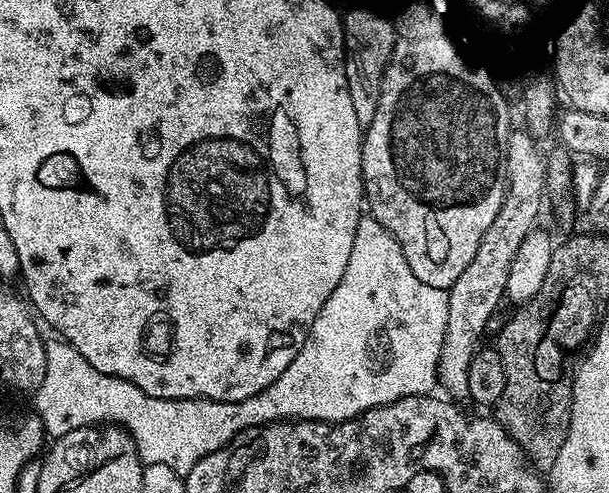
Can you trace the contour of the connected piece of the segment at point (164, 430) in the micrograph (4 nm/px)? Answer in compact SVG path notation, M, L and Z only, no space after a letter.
M363 216L355 228L355 241L351 244L351 257L347 260L347 272L343 272L343 280L339 280L339 284L335 284L335 292L331 292L331 296L327 296L327 304L323 304L319 316L315 316L315 324L311 324L307 340L303 344L303 348L299 348L299 356L295 356L295 360L291 360L291 364L287 364L287 372L283 372L283 376L279 376L279 380L275 380L267 388L263 388L263 392L259 392L255 396L247 396L247 400L239 400L238 402L212 402L206 398L152 398L143 392L143 388L135 388L135 384L125 378L116 378L91 368L91 364L87 364L87 360L83 360L83 356L79 356L79 352L75 352L75 348L70 346L68 342L64 340L52 342L52 340L49 340L45 344L43 380L38 384L35 391L35 397L37 397L35 414L36 417L41 419L41 426L44 428L46 435L53 440L67 436L67 432L75 432L84 426L116 424L125 429L135 440L137 455L141 457L145 466L167 464L167 468L175 468L177 474L184 476L189 473L190 468L196 462L203 460L203 456L228 446L232 438L245 430L249 430L252 426L265 426L269 422L291 422L294 420L336 424L352 418L359 418L376 406L386 406L407 396L429 394L432 391L432 386L438 385L439 352L443 352L443 338L447 332L448 307L448 293L439 288L431 288L431 284L423 284L419 280L419 276L415 276L415 272L411 272L411 264L407 264L407 256L403 256L403 248L393 239L391 232L387 232L387 228L383 228L383 224L379 224L379 220L375 220L371 216Z

